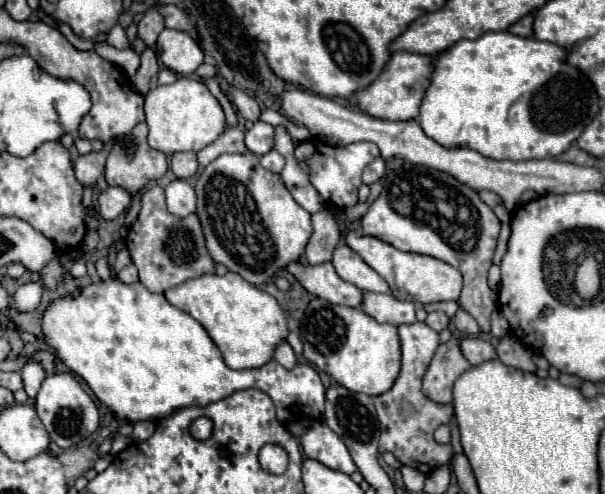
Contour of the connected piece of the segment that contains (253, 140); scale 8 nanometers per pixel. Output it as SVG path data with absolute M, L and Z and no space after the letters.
M258 121L258 123L252 125L252 129L248 129L248 131L244 133L244 143L246 143L246 147L248 147L252 153L264 155L264 153L268 153L268 151L274 147L272 135L274 135L274 127L268 125L268 123Z

